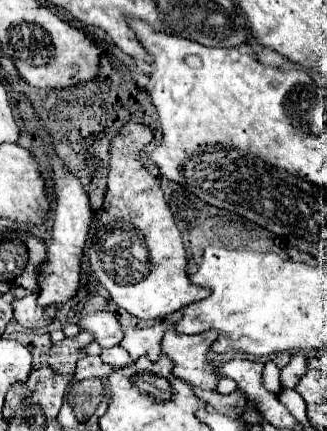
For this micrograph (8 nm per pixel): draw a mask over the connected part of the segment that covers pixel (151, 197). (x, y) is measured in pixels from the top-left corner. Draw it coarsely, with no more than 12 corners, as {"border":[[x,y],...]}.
{"border":[[153,131],[113,139],[87,249],[119,307],[159,319],[211,293],[141,163]]}

